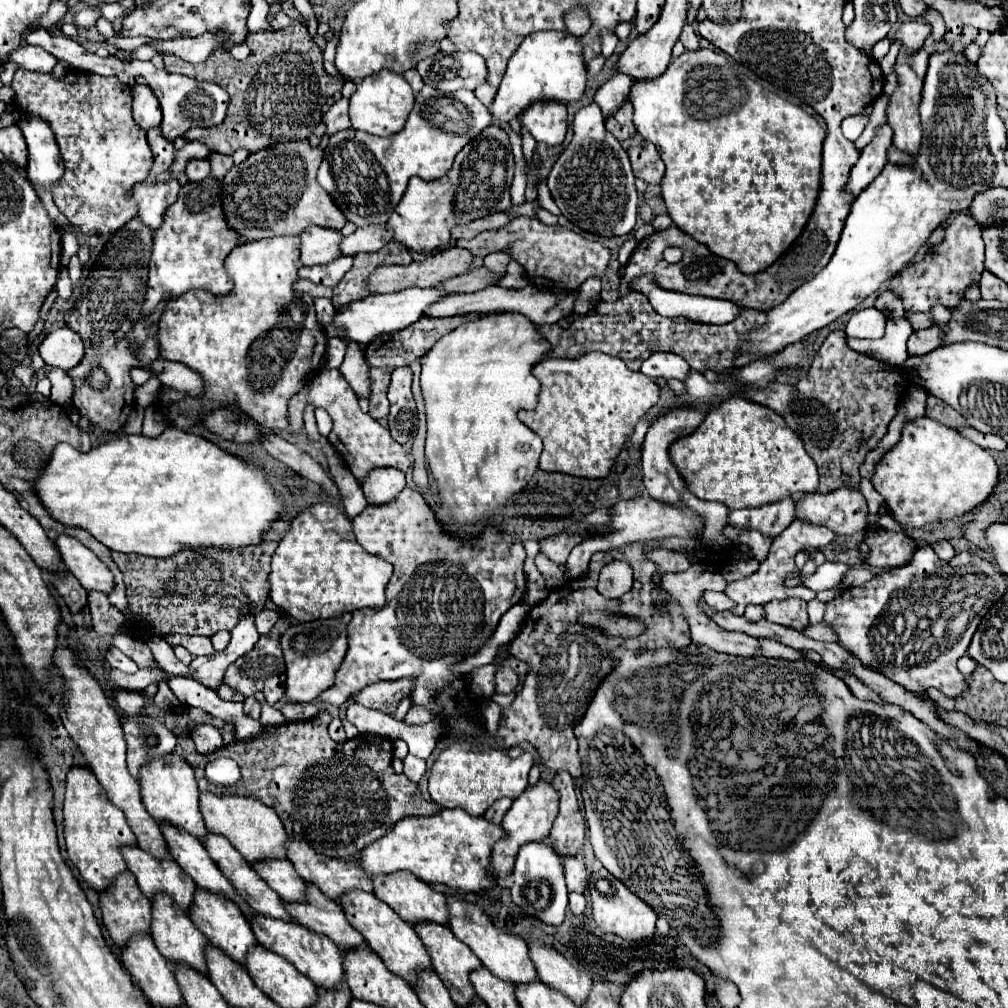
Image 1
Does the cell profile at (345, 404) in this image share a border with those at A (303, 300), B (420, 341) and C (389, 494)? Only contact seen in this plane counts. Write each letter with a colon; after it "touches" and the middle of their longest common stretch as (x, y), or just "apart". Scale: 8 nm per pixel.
A: touches (295, 394)
B: touches (371, 417)
C: touches (382, 468)

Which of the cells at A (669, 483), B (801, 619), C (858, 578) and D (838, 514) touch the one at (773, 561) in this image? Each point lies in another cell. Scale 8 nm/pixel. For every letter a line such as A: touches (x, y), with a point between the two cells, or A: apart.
A: apart
B: touches (784, 598)
C: apart
D: touches (818, 525)

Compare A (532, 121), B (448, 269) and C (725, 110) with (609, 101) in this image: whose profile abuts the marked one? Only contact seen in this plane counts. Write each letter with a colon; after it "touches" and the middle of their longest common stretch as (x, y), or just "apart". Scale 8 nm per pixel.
A: apart
B: apart
C: touches (629, 89)

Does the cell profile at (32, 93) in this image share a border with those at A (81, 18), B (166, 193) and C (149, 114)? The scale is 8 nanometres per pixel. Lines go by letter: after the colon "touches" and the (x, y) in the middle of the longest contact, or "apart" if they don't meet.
A: apart
B: touches (132, 197)
C: touches (131, 111)

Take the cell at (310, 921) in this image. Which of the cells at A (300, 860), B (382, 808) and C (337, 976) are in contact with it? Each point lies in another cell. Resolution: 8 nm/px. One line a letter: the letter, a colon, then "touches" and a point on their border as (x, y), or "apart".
A: touches (323, 893)
B: apart
C: touches (320, 934)

